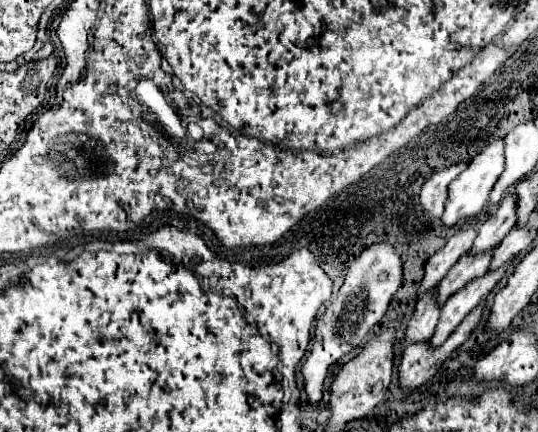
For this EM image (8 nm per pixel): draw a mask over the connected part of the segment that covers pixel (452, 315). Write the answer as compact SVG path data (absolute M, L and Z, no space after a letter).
M496 270L494 274L484 274L482 278L476 278L474 282L470 282L470 286L466 286L466 290L454 294L454 298L450 298L450 302L446 302L446 306L442 308L438 326L434 336L430 338L430 346L436 348L440 344L446 342L446 338L456 330L456 326L486 298L486 294L490 294L494 290L494 286L504 278L506 270Z

